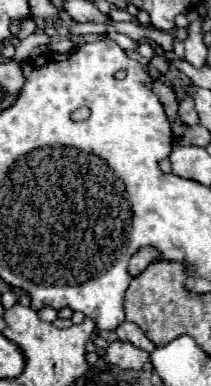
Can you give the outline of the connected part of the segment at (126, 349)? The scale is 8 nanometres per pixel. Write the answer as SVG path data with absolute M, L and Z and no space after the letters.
M118 340L106 348L106 354L102 358L124 370L140 370L144 366L144 362L148 362L148 356L150 356L148 352L136 348L134 344Z

